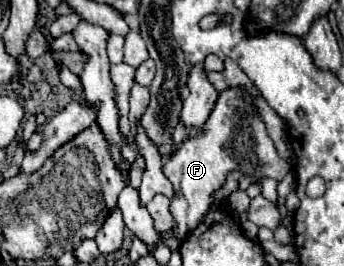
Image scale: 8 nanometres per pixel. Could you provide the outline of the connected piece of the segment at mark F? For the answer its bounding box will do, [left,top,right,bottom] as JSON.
[163,88,289,240]

